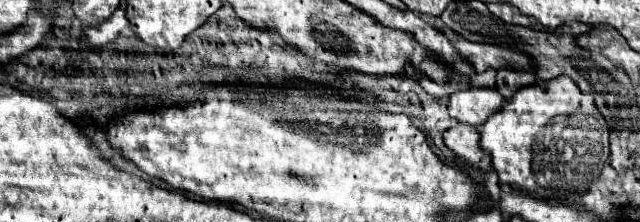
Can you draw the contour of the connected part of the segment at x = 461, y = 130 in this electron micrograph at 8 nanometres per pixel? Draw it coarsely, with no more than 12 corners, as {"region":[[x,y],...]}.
{"region":[[456,124],[444,134],[446,146],[480,170],[490,156],[478,146],[474,126]]}

